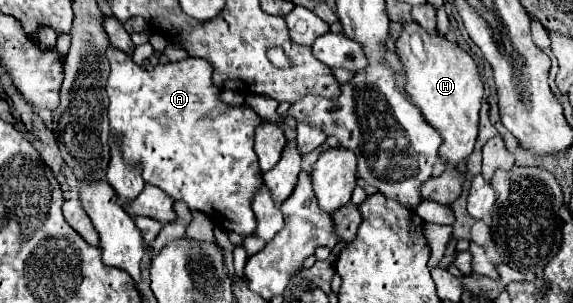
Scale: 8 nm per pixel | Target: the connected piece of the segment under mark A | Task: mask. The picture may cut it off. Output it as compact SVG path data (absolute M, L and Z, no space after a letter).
M110 48L108 50L108 60L110 60L110 66L112 66L112 72L110 72L110 78L108 78L108 98L110 98L108 118L110 118L110 130L112 130L112 136L122 146L122 154L124 154L126 164L132 164L132 166L134 164L142 164L142 178L144 178L146 184L158 186L160 190L164 190L174 200L184 200L190 206L190 210L204 212L216 226L222 226L226 232L238 232L238 234L244 234L244 236L252 236L256 226L258 226L258 222L254 218L250 202L252 202L252 196L258 190L258 184L262 180L262 178L258 178L260 168L258 168L258 158L256 158L256 152L254 152L254 130L262 122L260 116L250 106L226 106L224 102L220 102L220 98L218 98L220 88L212 84L212 80L210 80L212 78L212 66L204 58L192 58L190 56L190 58L180 60L180 62L158 64L154 70L144 70L138 64L134 64L134 60L130 56L126 56L124 52L120 52L116 48Z

